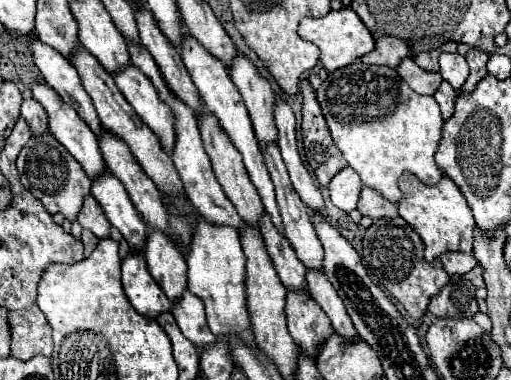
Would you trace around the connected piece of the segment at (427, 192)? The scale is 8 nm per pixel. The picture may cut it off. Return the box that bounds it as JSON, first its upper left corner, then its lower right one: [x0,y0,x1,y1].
[398,173,474,261]

